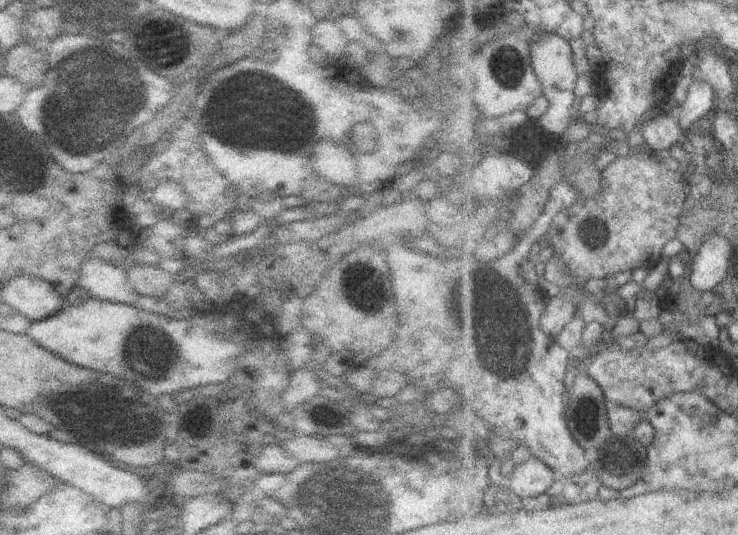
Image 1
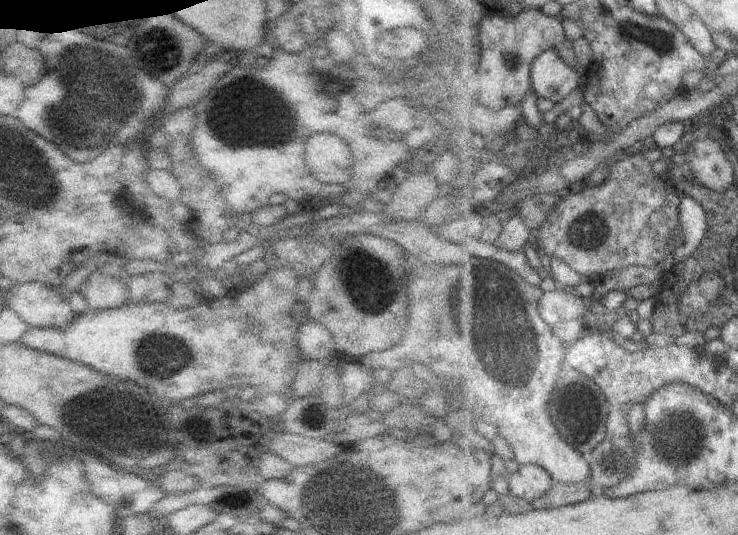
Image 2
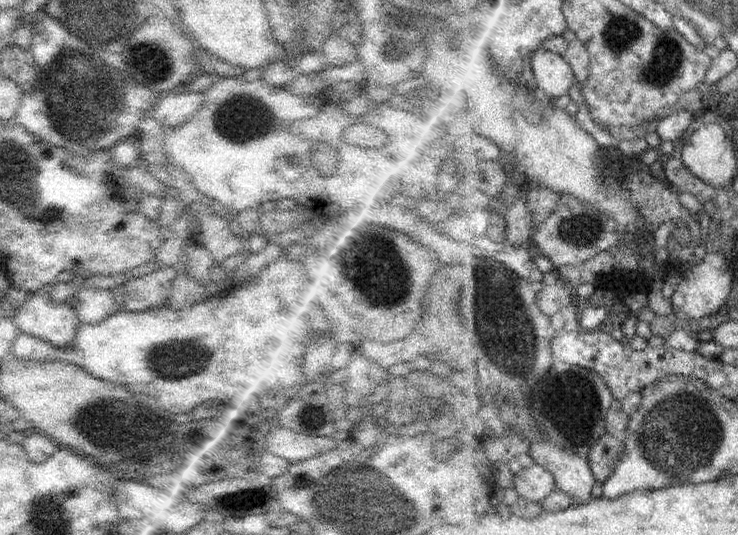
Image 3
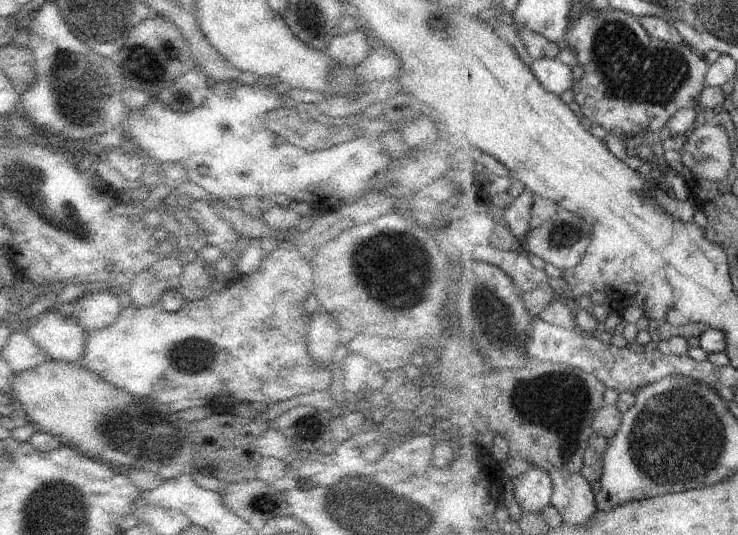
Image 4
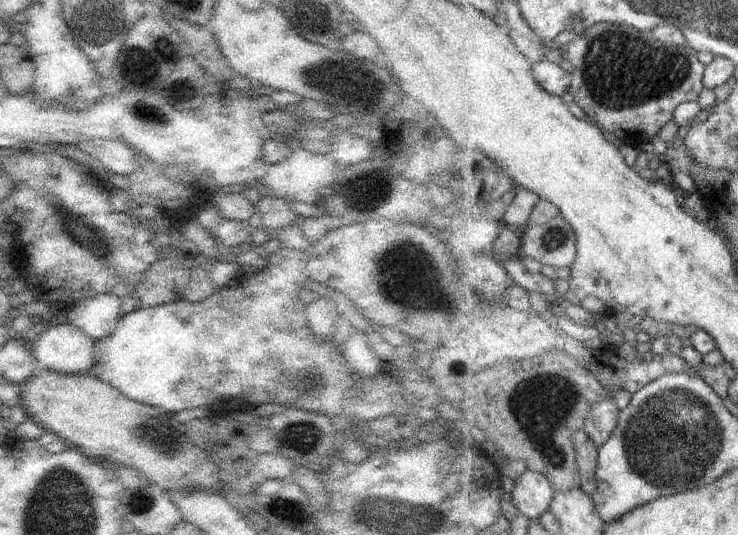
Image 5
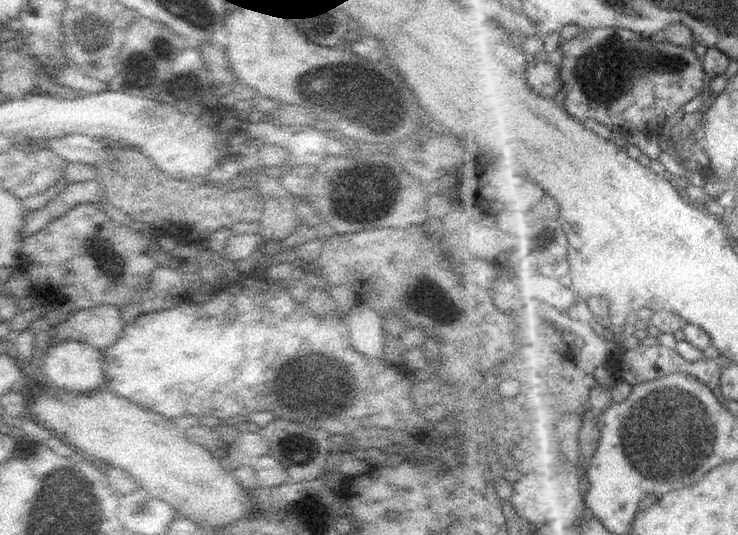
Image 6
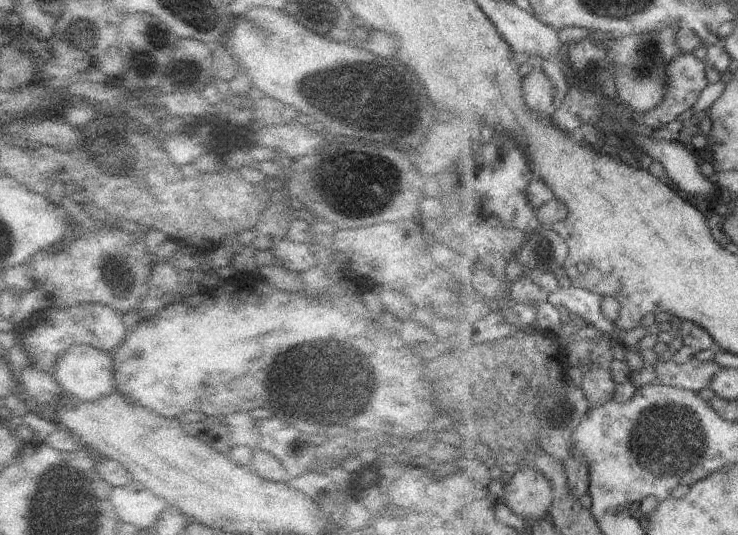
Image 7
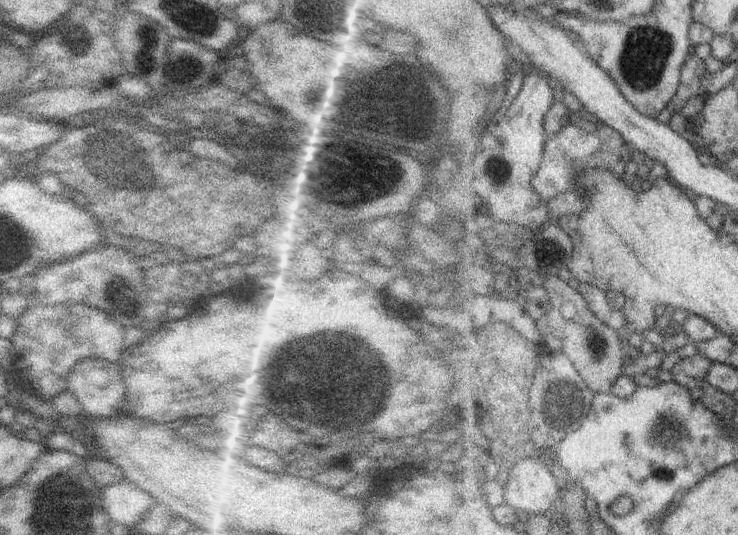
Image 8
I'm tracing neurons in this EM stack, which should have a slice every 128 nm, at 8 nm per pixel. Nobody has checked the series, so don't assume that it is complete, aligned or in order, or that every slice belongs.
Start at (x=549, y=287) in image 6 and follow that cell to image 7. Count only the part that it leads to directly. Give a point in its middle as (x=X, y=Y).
(x=578, y=303)

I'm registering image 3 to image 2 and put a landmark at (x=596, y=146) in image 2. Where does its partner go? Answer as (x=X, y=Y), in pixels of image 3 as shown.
(x=598, y=142)

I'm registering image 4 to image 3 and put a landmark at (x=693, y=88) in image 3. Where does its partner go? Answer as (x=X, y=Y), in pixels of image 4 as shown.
(x=691, y=92)

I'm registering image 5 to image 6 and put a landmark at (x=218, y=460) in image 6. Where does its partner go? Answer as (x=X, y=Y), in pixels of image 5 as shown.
(x=217, y=455)

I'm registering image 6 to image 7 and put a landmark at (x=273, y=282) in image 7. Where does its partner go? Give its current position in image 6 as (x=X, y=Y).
(x=274, y=287)

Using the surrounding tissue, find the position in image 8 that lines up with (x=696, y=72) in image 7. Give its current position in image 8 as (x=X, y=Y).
(x=697, y=68)

